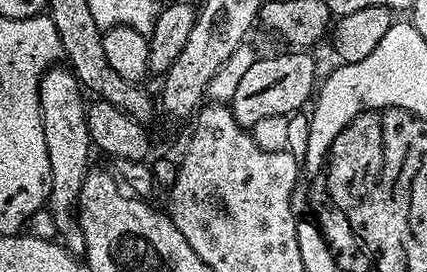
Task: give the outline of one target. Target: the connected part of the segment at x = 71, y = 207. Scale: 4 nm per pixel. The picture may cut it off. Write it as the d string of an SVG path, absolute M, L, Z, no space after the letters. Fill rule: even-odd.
M56 64L43 75L39 85L39 103L41 104L41 128L45 132L45 148L49 148L49 172L51 173L51 191L47 197L46 209L55 215L55 238L60 246L63 246L69 253L76 256L86 255L85 232L81 232L79 216L76 213L79 205L79 193L83 187L83 181L89 169L93 147L89 128L87 127L87 107L88 103L83 102L85 91L79 85L75 74L66 65Z

